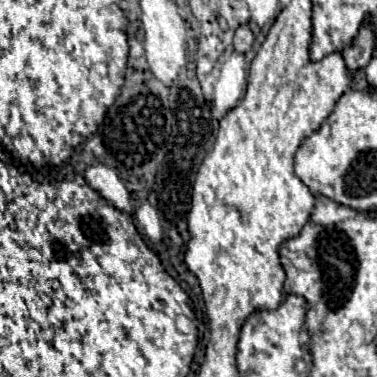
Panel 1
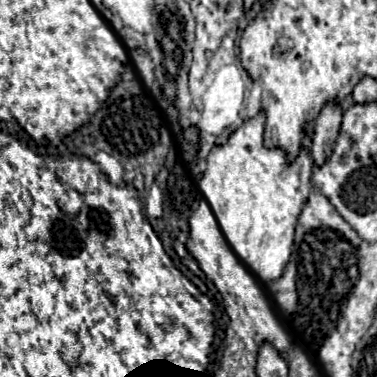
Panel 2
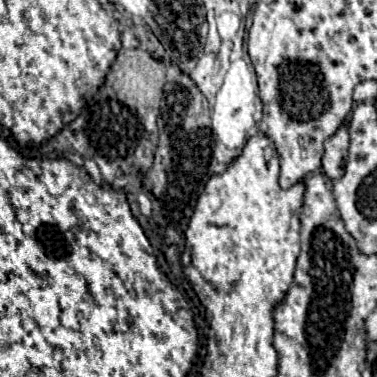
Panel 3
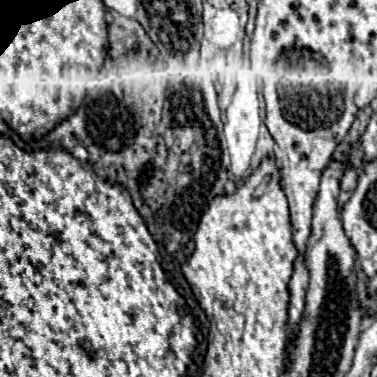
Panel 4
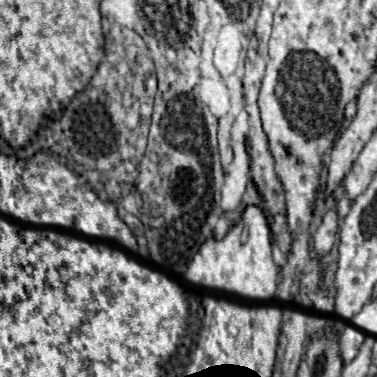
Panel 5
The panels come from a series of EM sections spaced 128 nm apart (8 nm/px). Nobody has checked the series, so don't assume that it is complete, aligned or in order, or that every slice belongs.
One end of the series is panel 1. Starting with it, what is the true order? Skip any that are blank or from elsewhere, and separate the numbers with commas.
1, 2, 3, 4, 5

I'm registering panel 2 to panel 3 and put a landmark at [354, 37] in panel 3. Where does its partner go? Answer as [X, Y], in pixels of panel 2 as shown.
[350, 40]

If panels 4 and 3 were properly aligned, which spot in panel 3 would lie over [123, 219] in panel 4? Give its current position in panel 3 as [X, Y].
[118, 219]

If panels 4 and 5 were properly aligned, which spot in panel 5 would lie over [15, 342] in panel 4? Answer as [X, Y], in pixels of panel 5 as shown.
[14, 330]

